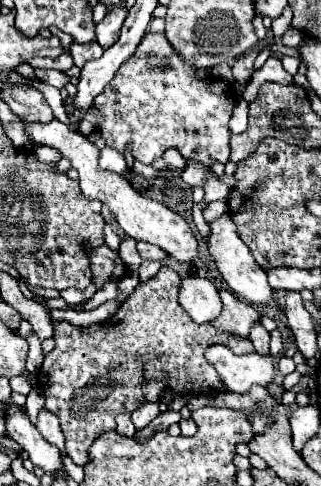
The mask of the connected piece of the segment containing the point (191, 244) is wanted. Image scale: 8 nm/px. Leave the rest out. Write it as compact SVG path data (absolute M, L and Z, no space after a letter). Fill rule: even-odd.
M53 118L51 122L25 122L25 120L21 120L21 124L23 124L23 130L25 130L29 144L49 146L49 148L57 150L61 154L61 158L67 158L71 162L71 168L75 168L79 172L83 196L87 200L99 200L103 206L107 206L127 236L155 244L179 262L191 262L197 258L197 238L193 236L189 224L179 214L165 208L163 204L141 196L125 178L117 178L117 174L109 174L109 172L101 170L99 150L85 136L71 132L69 126L59 122L57 118Z

